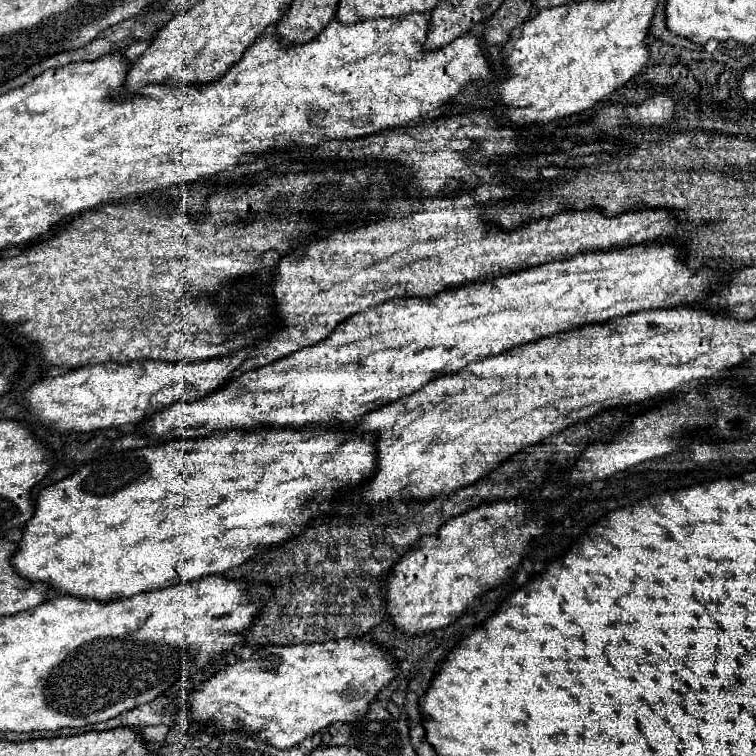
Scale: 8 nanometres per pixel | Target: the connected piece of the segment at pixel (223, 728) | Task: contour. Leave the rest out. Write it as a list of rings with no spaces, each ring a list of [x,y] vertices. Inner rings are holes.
[[[363,638],[301,646],[267,646],[255,652],[249,660],[239,660],[219,668],[209,680],[197,686],[189,694],[191,722],[199,724],[205,732],[211,734],[247,732],[247,736],[263,740],[277,750],[291,750],[335,720],[351,722],[361,718],[367,712],[369,702],[383,686],[389,684],[393,676],[395,664],[389,660],[387,652]]]

